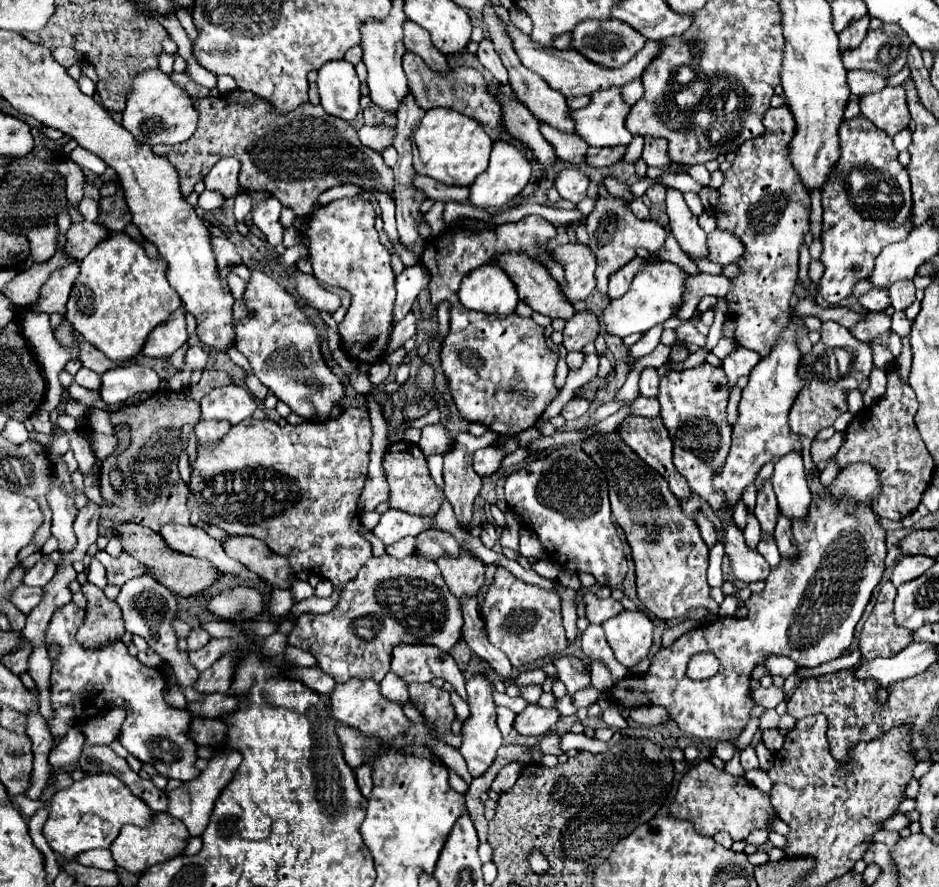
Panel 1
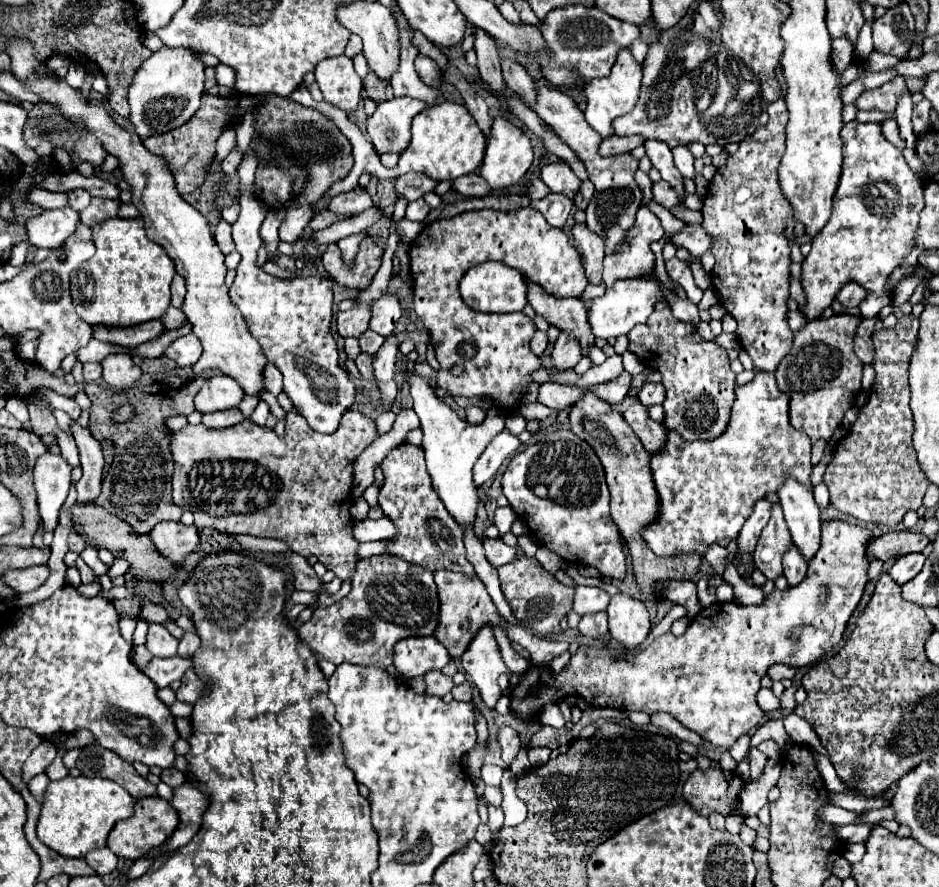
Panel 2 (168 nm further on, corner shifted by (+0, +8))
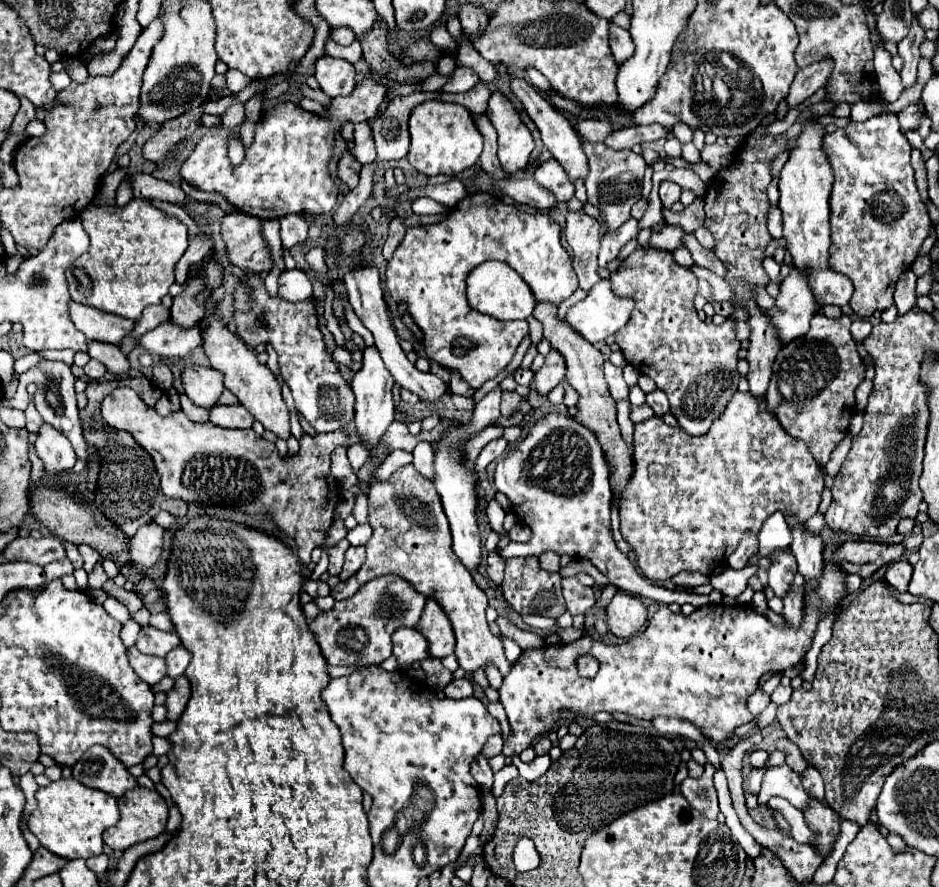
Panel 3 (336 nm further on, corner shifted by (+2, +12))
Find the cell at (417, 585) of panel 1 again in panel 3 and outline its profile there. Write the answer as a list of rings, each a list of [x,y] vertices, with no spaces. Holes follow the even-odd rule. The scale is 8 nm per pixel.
[[[380,577],[366,583],[354,597],[336,601],[334,609],[318,615],[310,629],[330,665],[380,665],[392,655],[392,633],[398,627],[416,627],[426,599],[398,577]]]

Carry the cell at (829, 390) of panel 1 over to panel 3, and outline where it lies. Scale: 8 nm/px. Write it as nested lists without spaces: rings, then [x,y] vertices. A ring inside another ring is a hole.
[[[818,313],[812,319],[810,331],[804,337],[794,339],[788,345],[784,345],[780,349],[780,353],[776,355],[774,373],[770,379],[768,393],[766,393],[768,411],[772,411],[772,415],[776,415],[778,423],[782,425],[784,431],[788,431],[788,435],[792,435],[794,439],[804,441],[808,445],[810,453],[814,455],[814,459],[820,465],[826,465],[830,461],[832,451],[848,433],[850,417],[856,411],[854,409],[854,391],[864,381],[864,373],[866,373],[864,363],[856,351],[856,343],[850,335],[850,323],[852,321],[846,315],[842,315],[840,319],[828,319],[826,315]]]

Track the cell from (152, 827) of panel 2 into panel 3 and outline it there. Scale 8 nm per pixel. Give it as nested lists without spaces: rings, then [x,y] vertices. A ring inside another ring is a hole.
[[[134,787],[130,791],[126,791],[126,795],[122,799],[118,799],[118,809],[120,809],[120,821],[112,827],[108,827],[102,835],[104,843],[110,849],[120,849],[126,851],[128,847],[132,847],[134,843],[140,841],[148,841],[154,839],[156,835],[160,835],[166,827],[168,821],[168,807],[166,801],[162,799],[162,795],[156,789],[146,789],[146,787]]]

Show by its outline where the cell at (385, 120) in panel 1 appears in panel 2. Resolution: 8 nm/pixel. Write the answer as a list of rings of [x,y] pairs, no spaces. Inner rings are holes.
[[[372,71],[364,77],[364,89],[366,89],[368,97],[370,97],[374,103],[390,101],[390,99],[394,97],[390,83],[388,83],[388,81],[380,81]]]

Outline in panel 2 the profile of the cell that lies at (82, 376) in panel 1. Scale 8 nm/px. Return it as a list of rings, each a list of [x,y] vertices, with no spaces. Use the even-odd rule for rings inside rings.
[[[84,363],[84,383],[92,383],[92,381],[100,381],[102,377],[102,367],[100,363]]]

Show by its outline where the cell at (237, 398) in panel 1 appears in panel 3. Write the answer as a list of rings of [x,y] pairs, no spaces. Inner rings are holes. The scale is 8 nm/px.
[[[186,365],[182,369],[182,385],[184,393],[200,407],[214,407],[224,389],[222,373],[202,365]]]

